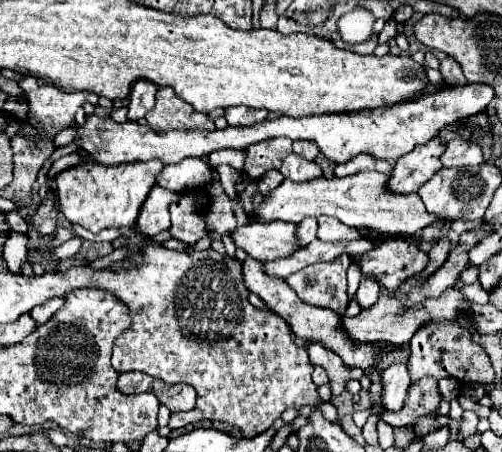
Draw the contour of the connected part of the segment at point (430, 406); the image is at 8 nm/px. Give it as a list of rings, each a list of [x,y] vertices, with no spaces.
[[[426,376],[414,384],[410,384],[402,410],[398,412],[384,412],[382,420],[390,426],[414,426],[416,418],[432,414],[438,410],[442,396],[438,390],[438,380]]]

